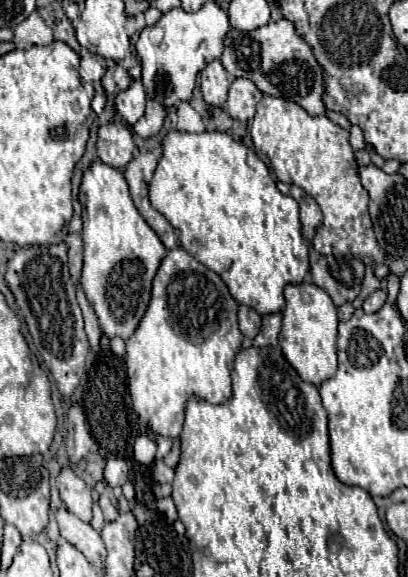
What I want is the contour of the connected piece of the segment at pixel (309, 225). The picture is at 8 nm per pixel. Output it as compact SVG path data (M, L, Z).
M281 183L277 185L277 189L283 193L283 195L289 195L293 197L297 203L299 203L299 211L301 211L301 223L303 223L303 235L311 241L313 235L315 235L315 229L321 225L321 209L317 205L317 201L313 201L313 197L309 197L301 187L297 185L287 185L287 183Z

